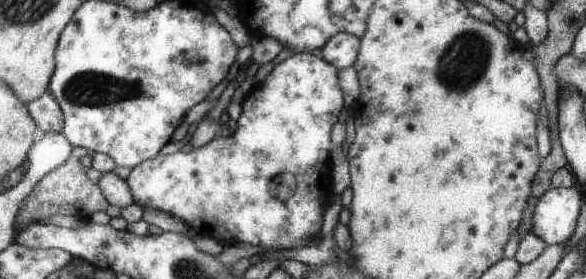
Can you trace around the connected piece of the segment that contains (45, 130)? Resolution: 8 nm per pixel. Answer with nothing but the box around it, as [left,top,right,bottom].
[27,90,66,135]

